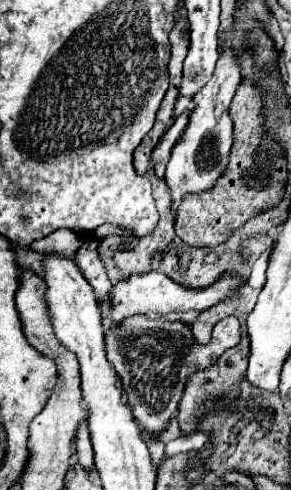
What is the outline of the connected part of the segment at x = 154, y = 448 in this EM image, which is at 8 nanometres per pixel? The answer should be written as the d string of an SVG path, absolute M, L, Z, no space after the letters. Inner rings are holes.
M142 431L142 439L148 443L148 449L150 449L150 455L152 455L152 462L158 468L162 463L162 459L164 459L164 443L158 437L148 435L146 431Z

